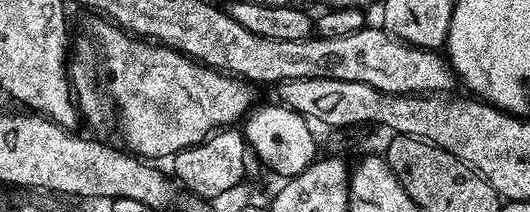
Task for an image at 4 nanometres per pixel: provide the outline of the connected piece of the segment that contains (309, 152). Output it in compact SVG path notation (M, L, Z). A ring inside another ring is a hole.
M282 103L255 106L242 125L247 146L257 156L259 162L282 179L299 175L318 157L318 141L310 129L311 124L305 116ZM258 107L258 108L257 108ZM310 126L310 127L309 127Z

